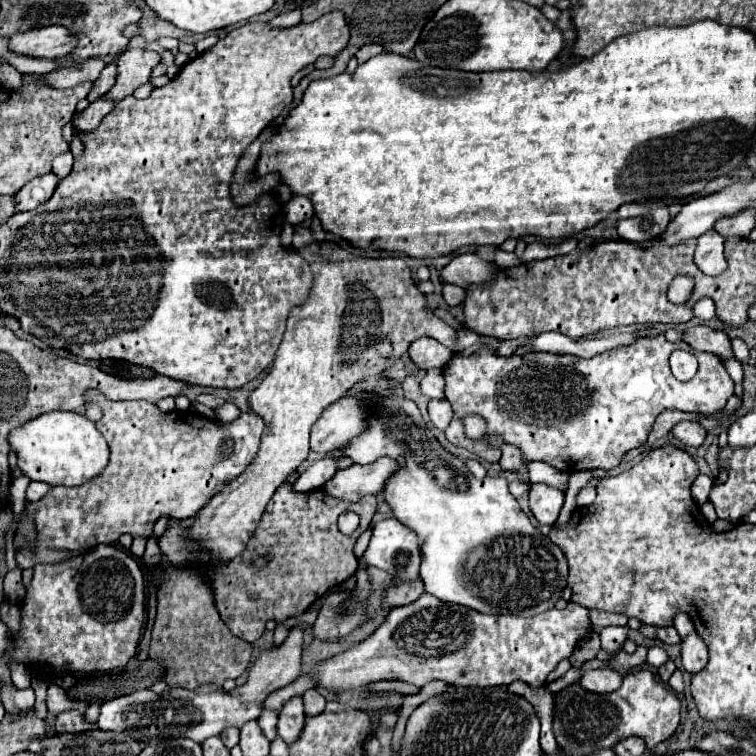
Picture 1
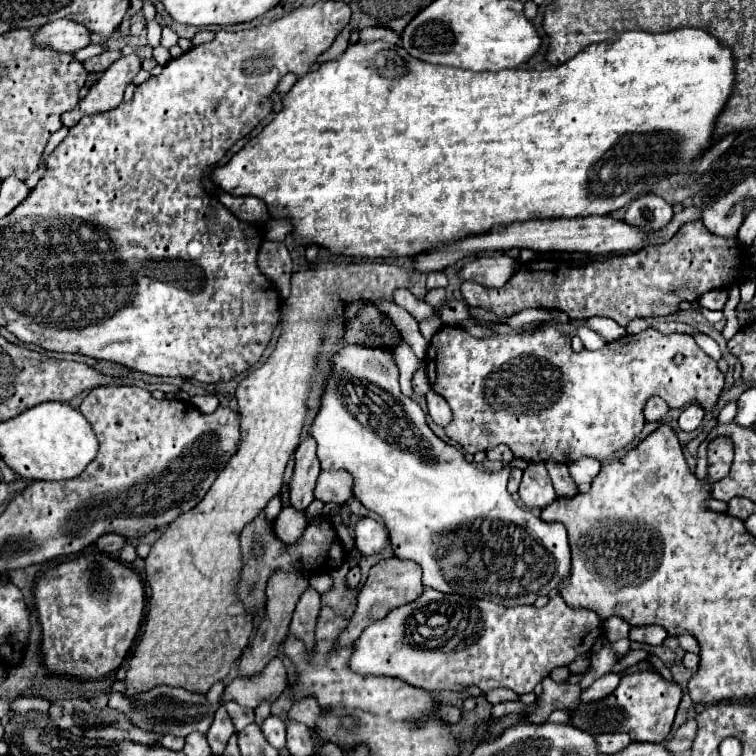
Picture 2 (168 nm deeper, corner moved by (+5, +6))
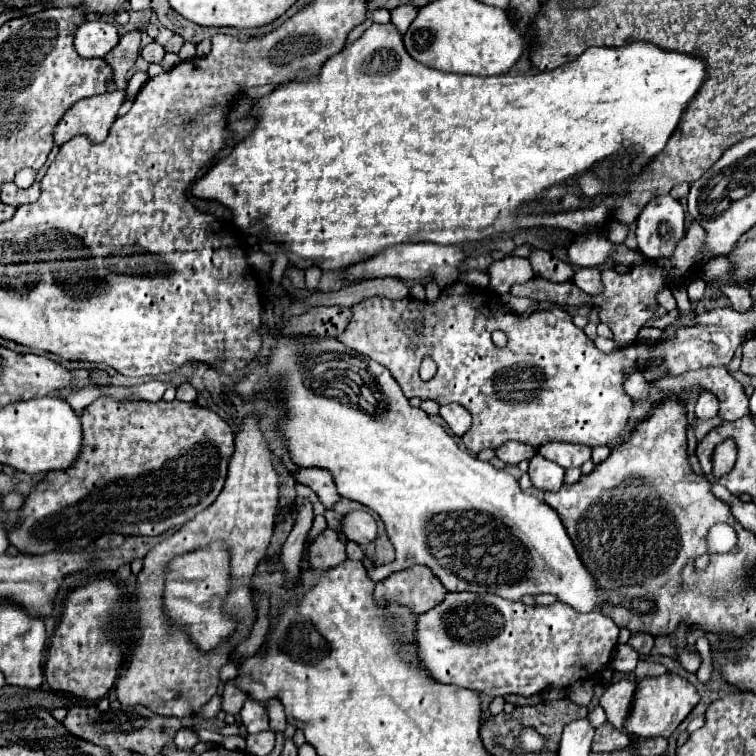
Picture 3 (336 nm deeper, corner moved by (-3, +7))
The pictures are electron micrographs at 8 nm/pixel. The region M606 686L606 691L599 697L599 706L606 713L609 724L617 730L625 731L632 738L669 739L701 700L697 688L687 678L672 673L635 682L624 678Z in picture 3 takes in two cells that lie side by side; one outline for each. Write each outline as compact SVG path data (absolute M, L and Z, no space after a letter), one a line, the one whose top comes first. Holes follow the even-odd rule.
M672 673L637 681L631 711L628 719L625 719L625 733L639 739L654 737L669 739L701 700L698 693L697 688L687 678Z
M624 678L606 686L606 691L599 697L599 706L606 713L609 724L615 726L617 730L625 731L625 719L628 719L631 711L637 681Z

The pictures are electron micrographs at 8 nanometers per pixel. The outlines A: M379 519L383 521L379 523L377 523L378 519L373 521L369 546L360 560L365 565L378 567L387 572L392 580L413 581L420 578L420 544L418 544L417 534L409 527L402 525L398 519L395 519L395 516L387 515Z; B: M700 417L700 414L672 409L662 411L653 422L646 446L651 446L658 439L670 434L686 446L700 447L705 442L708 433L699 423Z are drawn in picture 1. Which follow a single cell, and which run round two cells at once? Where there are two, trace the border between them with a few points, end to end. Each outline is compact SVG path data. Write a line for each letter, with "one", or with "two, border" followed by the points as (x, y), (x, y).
A: one
B: two, border (697, 421), (693, 419), (681, 420), (670, 429), (670, 433)

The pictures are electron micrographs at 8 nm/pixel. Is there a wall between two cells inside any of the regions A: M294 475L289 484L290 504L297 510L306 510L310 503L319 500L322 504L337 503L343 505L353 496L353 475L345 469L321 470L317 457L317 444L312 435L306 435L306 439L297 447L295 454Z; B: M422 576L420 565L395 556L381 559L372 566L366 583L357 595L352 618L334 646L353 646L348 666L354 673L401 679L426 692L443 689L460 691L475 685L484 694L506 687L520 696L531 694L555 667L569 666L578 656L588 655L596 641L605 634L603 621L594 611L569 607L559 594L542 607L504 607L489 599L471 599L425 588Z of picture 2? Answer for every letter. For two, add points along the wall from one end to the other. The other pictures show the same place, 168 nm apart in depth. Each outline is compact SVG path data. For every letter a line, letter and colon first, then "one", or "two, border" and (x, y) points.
A: two, border (321, 470), (318, 473), (313, 489), (313, 497), (315, 499)
B: two, border (425, 588), (410, 602), (395, 606), (383, 617), (368, 624), (353, 641), (353, 645)

